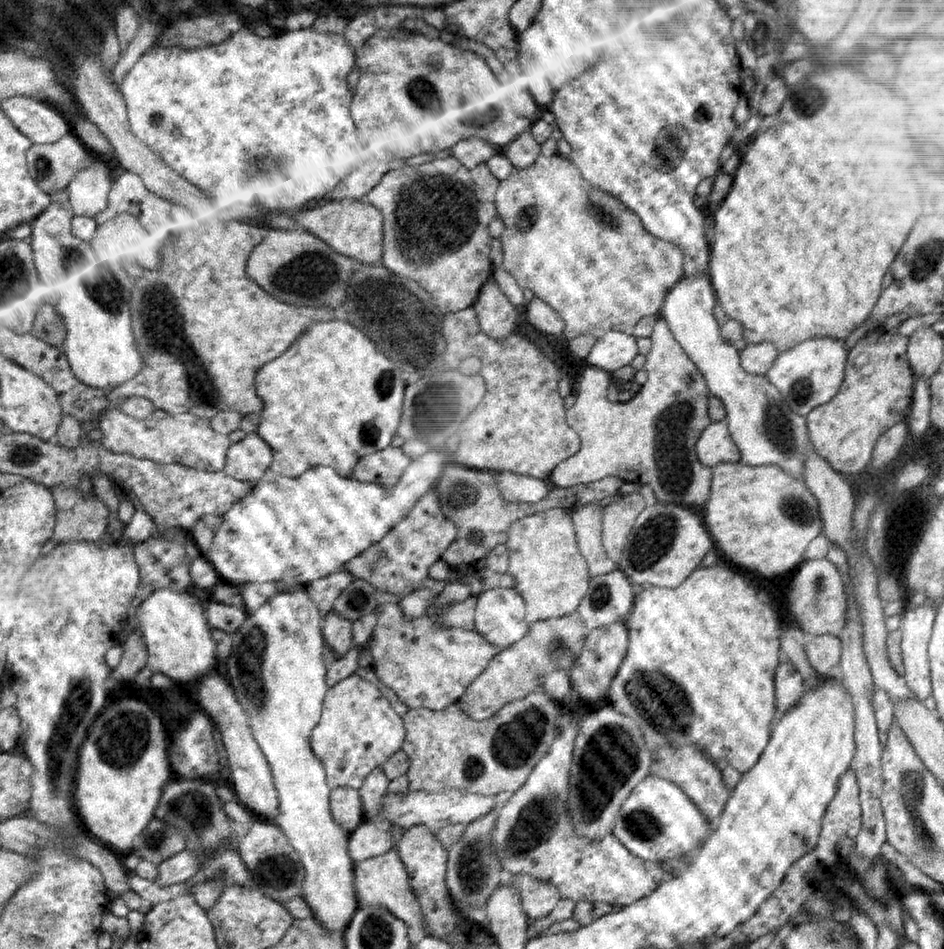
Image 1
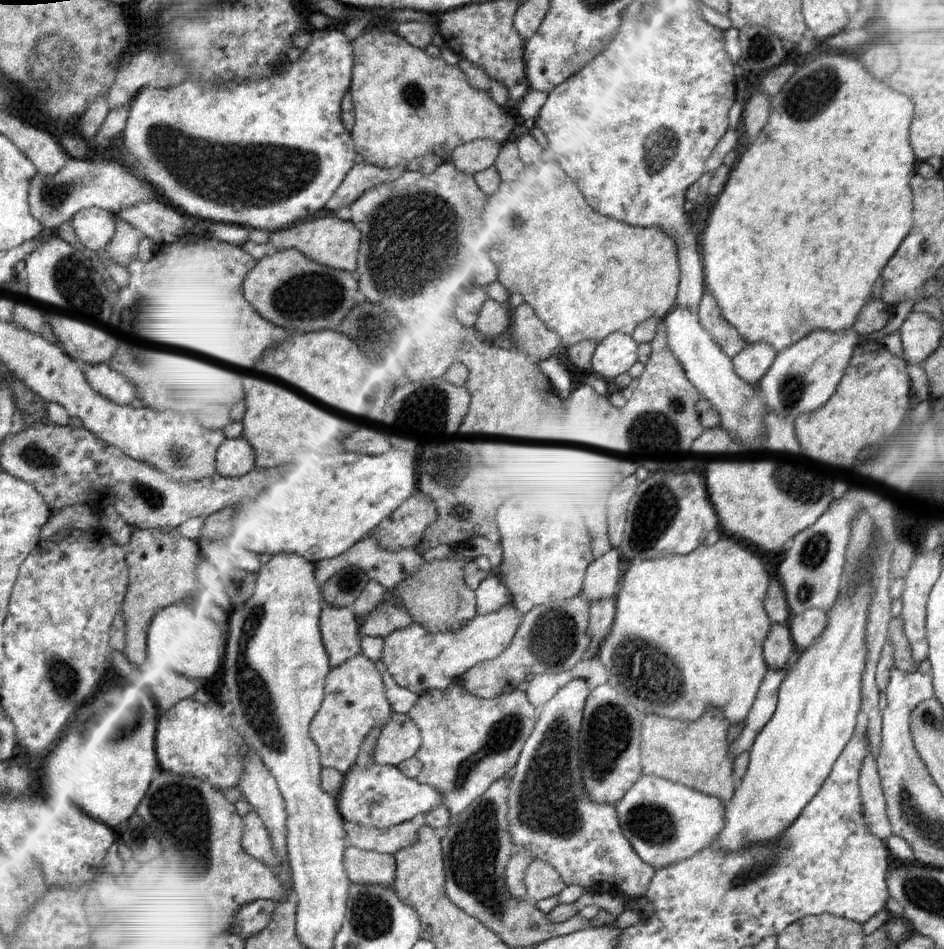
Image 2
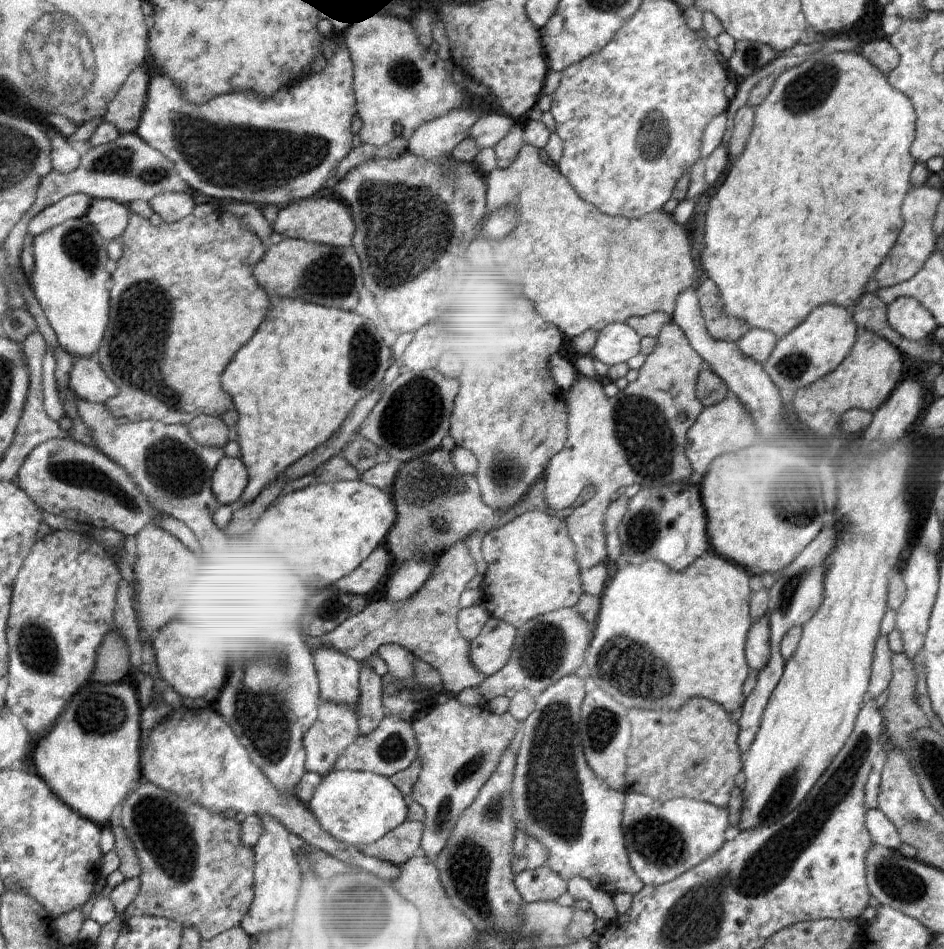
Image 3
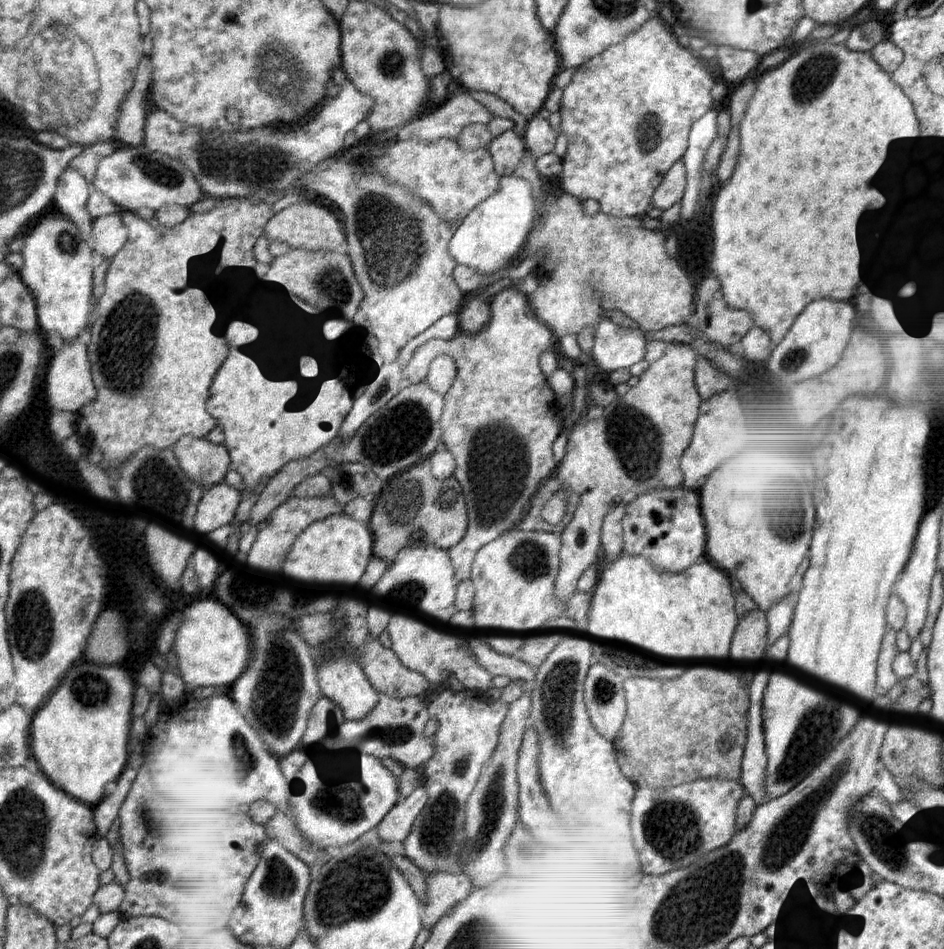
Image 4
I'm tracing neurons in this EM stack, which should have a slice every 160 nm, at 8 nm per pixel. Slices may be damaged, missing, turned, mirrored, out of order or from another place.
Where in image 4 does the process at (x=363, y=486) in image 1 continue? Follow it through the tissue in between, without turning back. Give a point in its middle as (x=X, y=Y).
(x=328, y=562)

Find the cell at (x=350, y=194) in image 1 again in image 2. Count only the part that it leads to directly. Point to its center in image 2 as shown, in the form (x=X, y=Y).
(x=363, y=176)

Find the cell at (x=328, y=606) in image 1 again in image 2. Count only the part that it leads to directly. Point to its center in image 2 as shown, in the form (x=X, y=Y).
(x=389, y=568)

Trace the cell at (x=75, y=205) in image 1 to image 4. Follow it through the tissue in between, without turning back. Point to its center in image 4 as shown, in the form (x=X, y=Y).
(x=110, y=236)

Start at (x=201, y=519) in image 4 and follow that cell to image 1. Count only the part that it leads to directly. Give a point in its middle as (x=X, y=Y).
(x=249, y=461)

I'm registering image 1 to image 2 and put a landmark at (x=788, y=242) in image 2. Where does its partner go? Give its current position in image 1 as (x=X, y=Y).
(x=793, y=237)

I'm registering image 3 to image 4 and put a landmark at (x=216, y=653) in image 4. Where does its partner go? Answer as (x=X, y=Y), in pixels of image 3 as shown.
(x=211, y=671)

